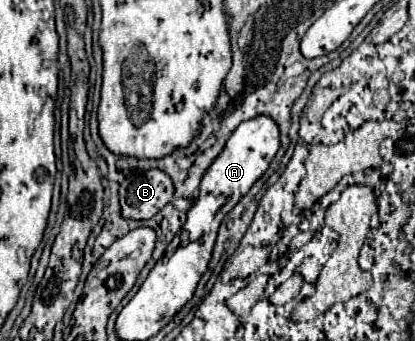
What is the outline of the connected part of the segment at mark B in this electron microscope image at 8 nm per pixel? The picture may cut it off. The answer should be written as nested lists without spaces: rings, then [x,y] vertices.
[[[134,171],[120,183],[122,217],[150,219],[172,199],[172,193],[172,179],[164,171]]]

